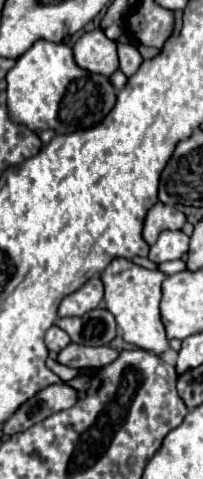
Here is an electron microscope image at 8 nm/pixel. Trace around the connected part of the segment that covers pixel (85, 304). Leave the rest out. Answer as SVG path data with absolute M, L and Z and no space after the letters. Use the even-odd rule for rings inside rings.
M93 276L79 290L69 294L61 302L59 316L61 318L65 318L65 316L83 316L85 312L97 308L101 300L103 300L103 282L101 282L99 276Z

